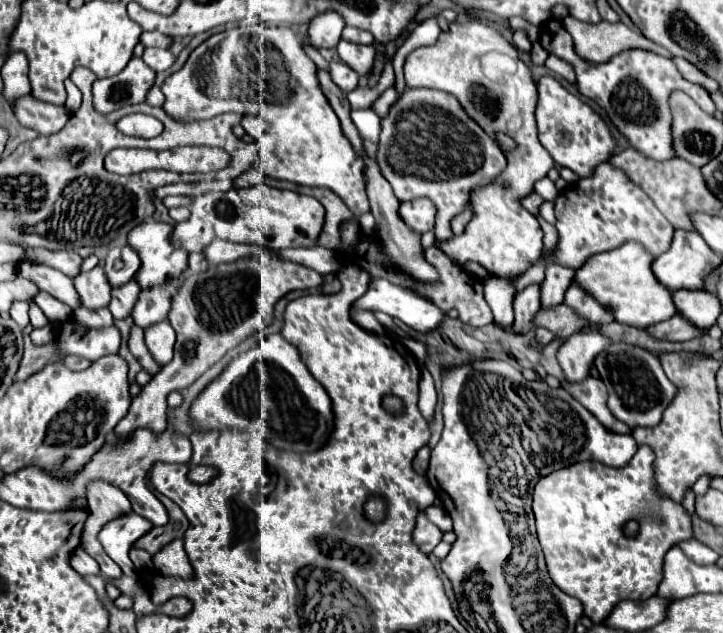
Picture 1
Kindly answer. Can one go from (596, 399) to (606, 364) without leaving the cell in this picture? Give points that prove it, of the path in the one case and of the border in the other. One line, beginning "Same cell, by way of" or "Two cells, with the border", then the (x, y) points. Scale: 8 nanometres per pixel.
Two cells, with the border (599, 378), (604, 382), (607, 389), (608, 409), (616, 419), (626, 423), (632, 429)

